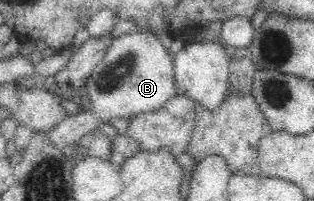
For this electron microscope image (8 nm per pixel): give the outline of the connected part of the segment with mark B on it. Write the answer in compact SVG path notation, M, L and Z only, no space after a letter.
M150 32L122 34L114 38L102 61L96 65L87 79L84 91L90 97L93 107L78 113L76 116L66 116L58 125L44 132L45 137L58 149L78 142L87 133L98 130L100 122L110 123L117 117L129 117L153 112L176 93L174 88L173 56L162 42Z

